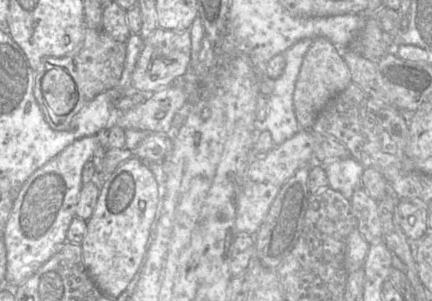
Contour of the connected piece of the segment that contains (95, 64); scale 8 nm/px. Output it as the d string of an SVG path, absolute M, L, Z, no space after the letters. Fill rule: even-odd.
M86 27L83 42L73 53L62 58L44 58L40 63L38 70L34 72L33 95L47 124L53 130L56 130L56 126L62 125L64 123L69 123L70 125L72 119L97 95L107 90L116 88L124 70L125 58L126 42L113 39L102 29L98 30L90 27ZM55 67L61 67L69 73L75 82L78 93L78 100L75 107L69 114L65 116L65 118L59 118L60 123L54 123L52 121L47 109L48 105L44 100L41 88L41 82L44 74L47 70L53 69Z

